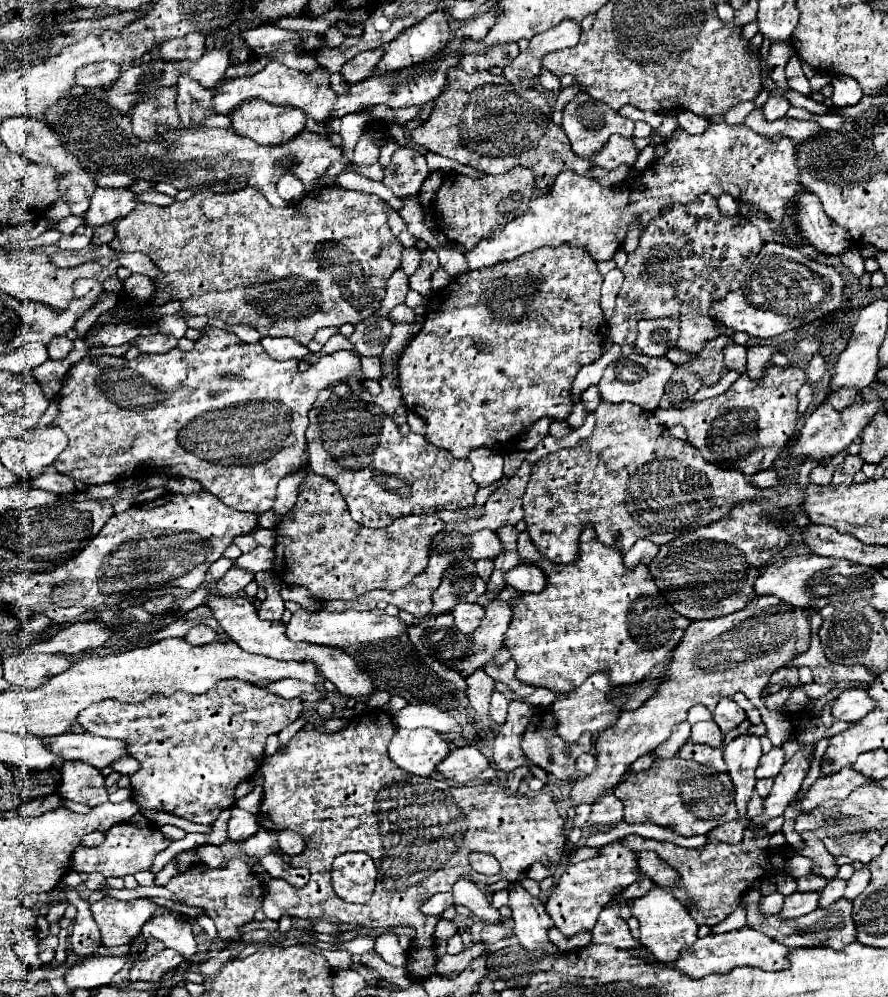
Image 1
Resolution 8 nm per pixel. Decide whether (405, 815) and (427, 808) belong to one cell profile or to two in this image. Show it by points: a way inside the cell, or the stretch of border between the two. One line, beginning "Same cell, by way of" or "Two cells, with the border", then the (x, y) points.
Same cell, by way of (416, 810)

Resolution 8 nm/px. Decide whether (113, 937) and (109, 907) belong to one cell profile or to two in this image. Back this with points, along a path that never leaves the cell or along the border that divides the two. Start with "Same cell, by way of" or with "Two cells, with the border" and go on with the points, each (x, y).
Same cell, by way of (111, 935)

